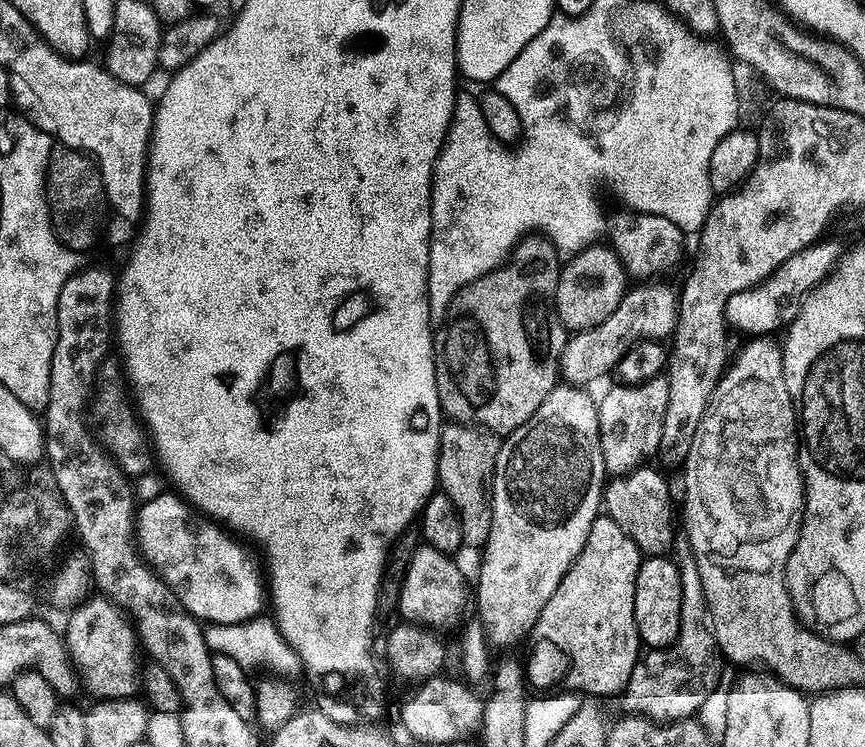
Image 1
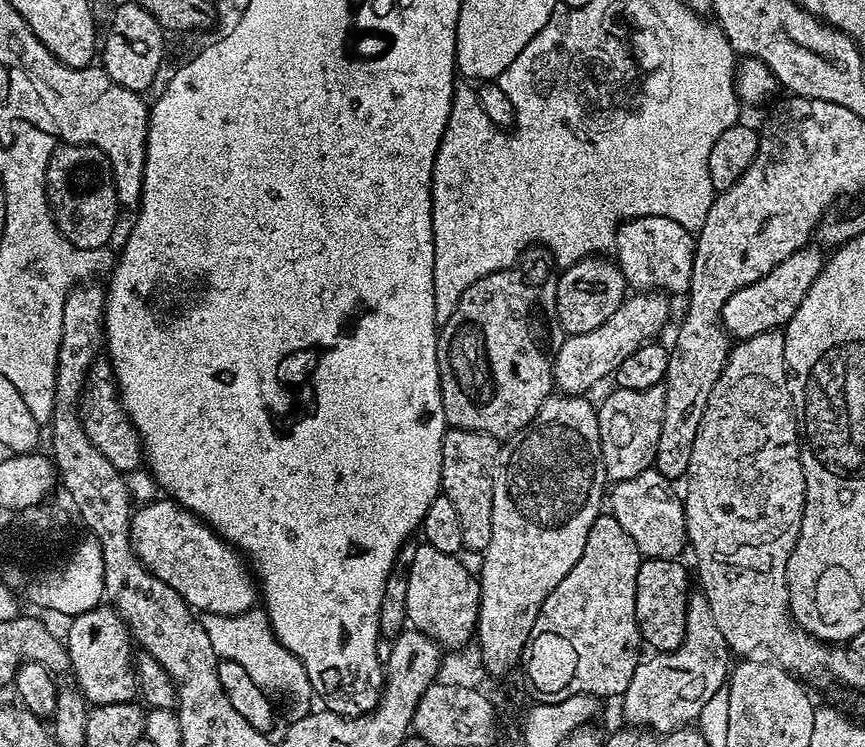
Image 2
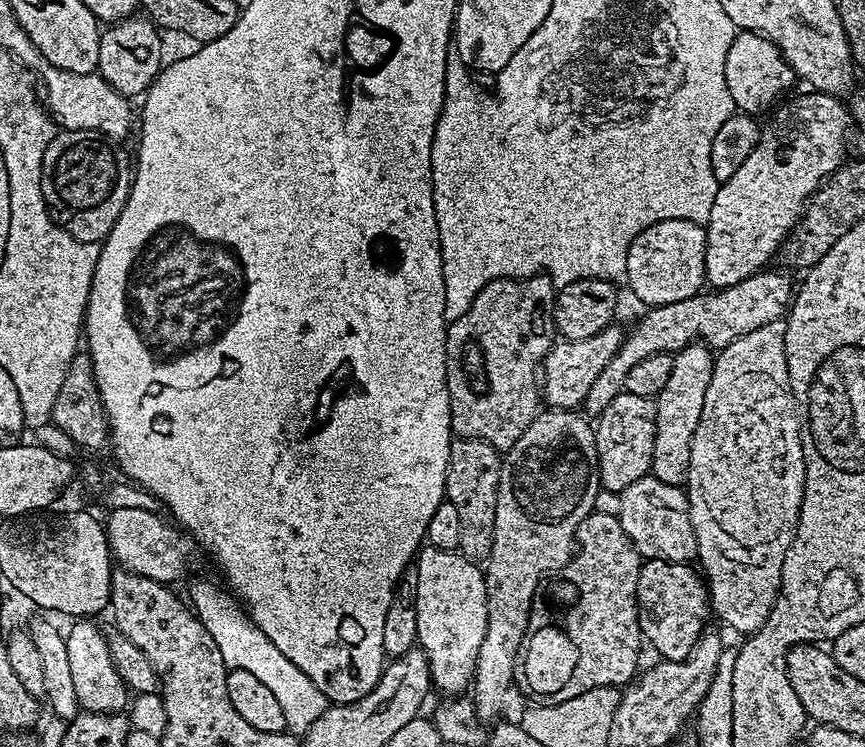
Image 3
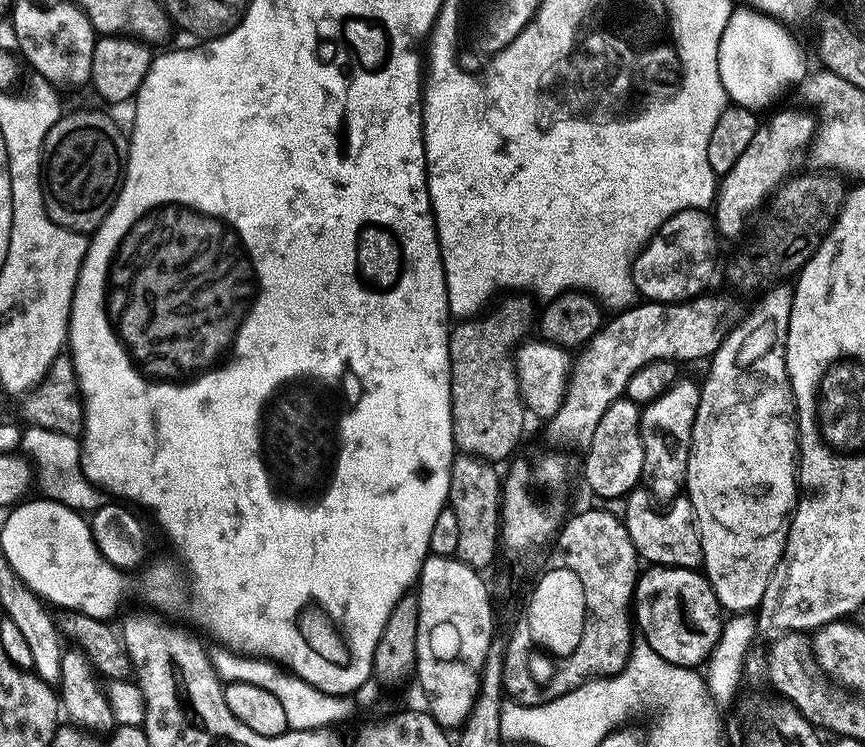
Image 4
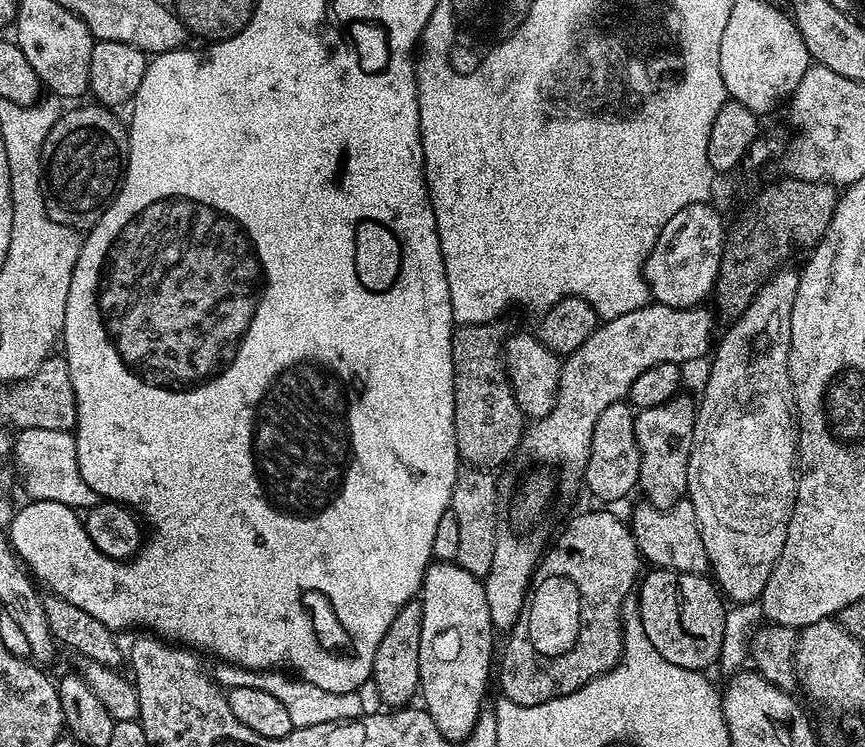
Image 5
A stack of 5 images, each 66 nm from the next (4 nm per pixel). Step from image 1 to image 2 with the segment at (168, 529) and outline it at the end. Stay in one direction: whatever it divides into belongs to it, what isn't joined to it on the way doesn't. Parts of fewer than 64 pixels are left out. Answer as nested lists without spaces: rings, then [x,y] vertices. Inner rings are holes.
[[[163,499],[133,511],[128,522],[128,538],[136,557],[197,613],[236,616],[251,609],[257,603],[258,592],[253,577],[246,568],[244,573],[240,565],[237,549],[187,508],[171,499]]]

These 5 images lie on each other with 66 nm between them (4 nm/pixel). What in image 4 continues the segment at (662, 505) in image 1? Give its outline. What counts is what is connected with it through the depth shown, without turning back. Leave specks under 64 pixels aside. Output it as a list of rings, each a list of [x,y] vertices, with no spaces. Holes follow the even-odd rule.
[[[637,486],[628,493],[623,504],[622,519],[641,561],[648,560],[644,562],[666,568],[699,569],[703,565],[700,529],[696,527],[696,515],[692,512],[692,503],[687,495],[681,494],[665,503],[660,507],[664,509],[652,508],[654,500],[648,489]]]

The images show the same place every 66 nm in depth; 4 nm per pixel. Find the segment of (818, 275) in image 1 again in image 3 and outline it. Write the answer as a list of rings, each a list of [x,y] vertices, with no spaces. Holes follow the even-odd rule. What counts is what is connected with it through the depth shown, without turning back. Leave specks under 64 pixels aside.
[[[768,271],[755,272],[750,278],[729,288],[708,290],[682,302],[649,307],[645,311],[648,313],[633,326],[632,332],[630,328],[625,335],[618,354],[614,354],[614,358],[610,358],[610,362],[598,374],[598,378],[594,378],[584,398],[583,411],[589,417],[599,417],[600,413],[606,410],[606,406],[610,406],[610,402],[622,391],[624,379],[626,374],[630,374],[631,367],[642,362],[642,358],[648,358],[650,354],[675,354],[693,342],[703,342],[709,348],[719,350],[730,342],[750,334],[750,330],[758,330],[766,324],[779,321],[787,313],[794,299],[794,280],[792,284],[791,278],[788,277],[791,275],[787,271]]]

